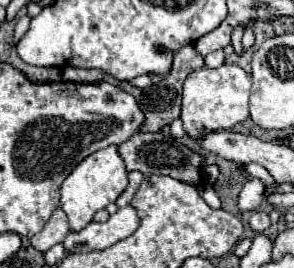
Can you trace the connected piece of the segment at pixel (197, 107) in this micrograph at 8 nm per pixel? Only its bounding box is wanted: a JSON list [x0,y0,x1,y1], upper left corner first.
[181,64,251,140]

